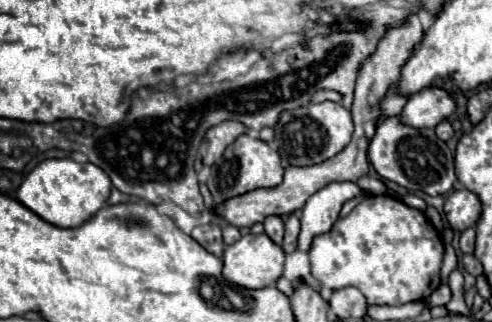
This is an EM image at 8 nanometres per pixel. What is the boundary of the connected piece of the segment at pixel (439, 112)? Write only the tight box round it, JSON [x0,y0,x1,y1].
[399,88,455,128]

